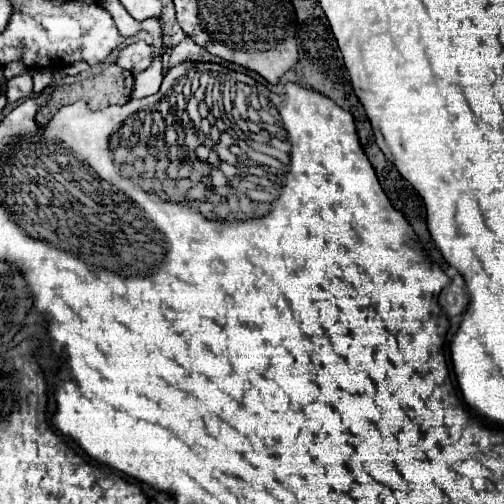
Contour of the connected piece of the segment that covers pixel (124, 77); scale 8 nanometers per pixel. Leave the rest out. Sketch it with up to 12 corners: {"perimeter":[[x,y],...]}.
{"perimeter":[[110,64],[102,74],[56,88],[36,124],[84,100],[92,110],[124,106],[132,72]]}

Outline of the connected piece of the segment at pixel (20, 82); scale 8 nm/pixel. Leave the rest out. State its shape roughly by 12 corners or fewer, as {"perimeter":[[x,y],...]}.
{"perimeter":[[30,70],[6,82],[8,104],[32,96]]}

